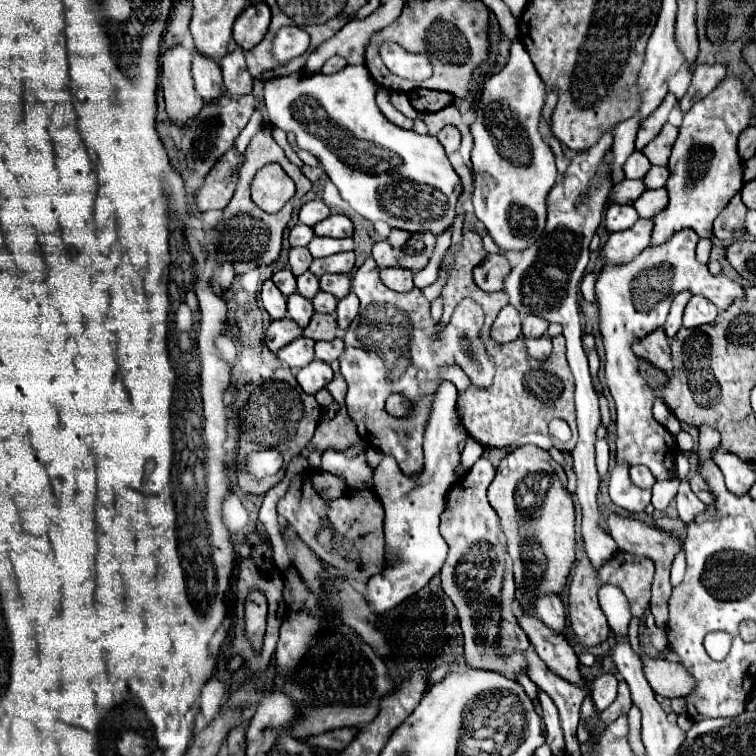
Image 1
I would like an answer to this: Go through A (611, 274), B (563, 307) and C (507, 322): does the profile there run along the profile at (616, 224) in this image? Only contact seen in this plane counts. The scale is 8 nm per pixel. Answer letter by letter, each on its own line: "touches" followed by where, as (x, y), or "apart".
A: apart
B: touches (605, 211)
C: apart

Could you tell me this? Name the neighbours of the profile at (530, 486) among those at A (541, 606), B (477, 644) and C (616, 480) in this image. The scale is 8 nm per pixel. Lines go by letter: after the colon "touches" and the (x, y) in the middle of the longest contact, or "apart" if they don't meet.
A: touches (541, 594)
B: touches (499, 519)
C: apart

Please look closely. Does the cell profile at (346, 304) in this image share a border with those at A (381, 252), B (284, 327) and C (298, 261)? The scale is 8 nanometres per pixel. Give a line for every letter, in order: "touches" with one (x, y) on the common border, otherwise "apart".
A: apart
B: apart
C: apart

